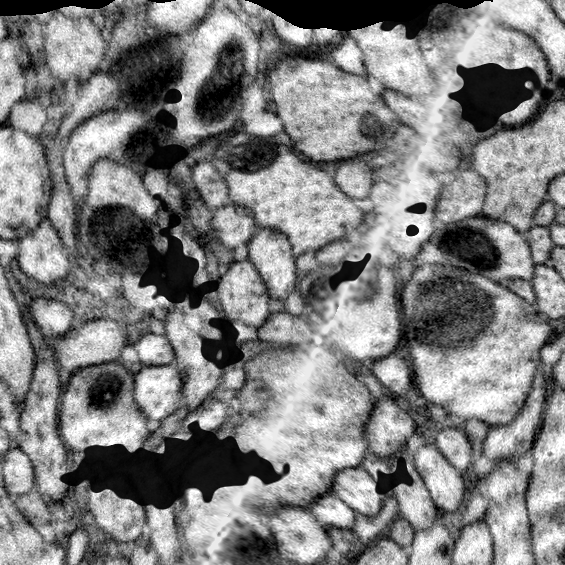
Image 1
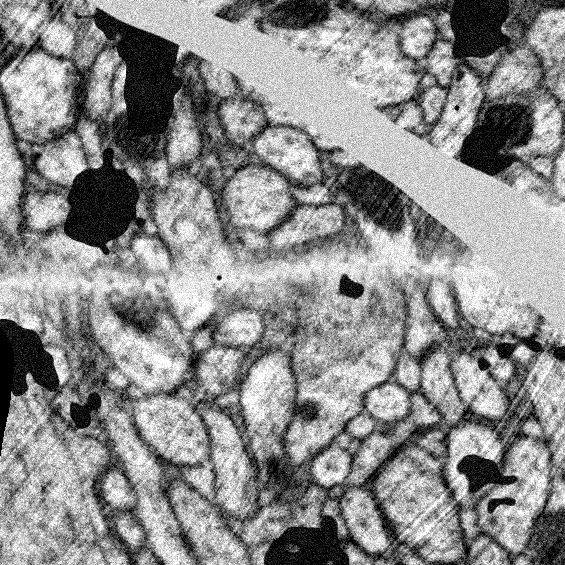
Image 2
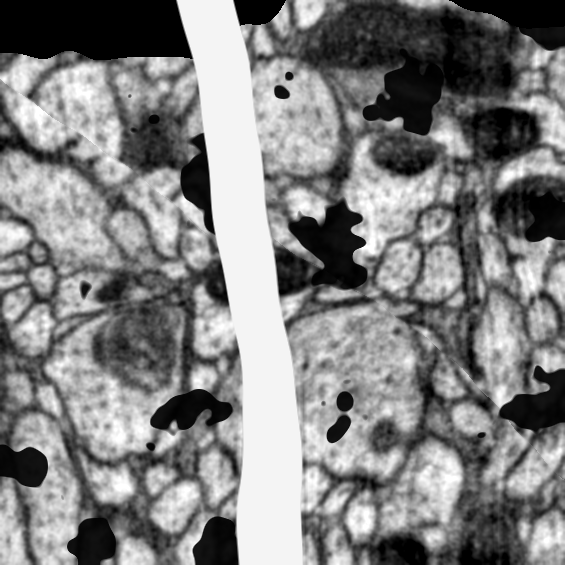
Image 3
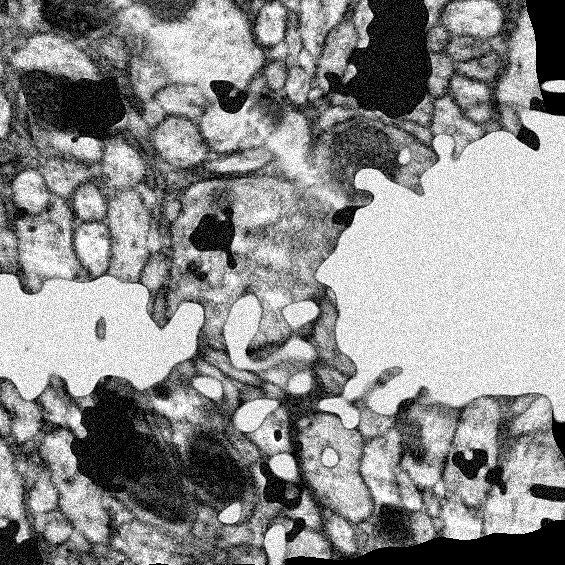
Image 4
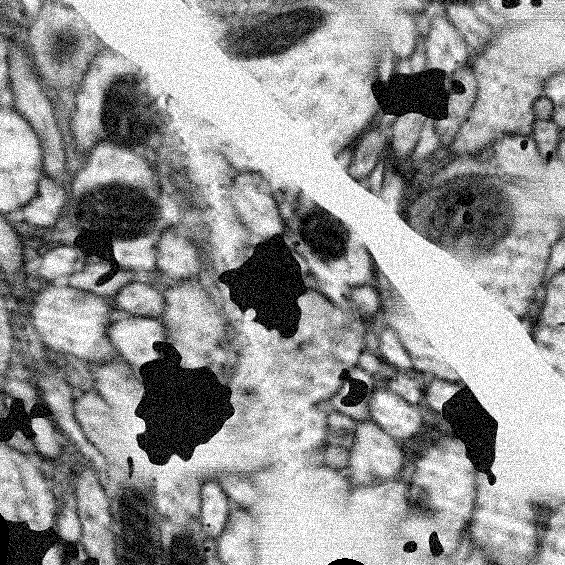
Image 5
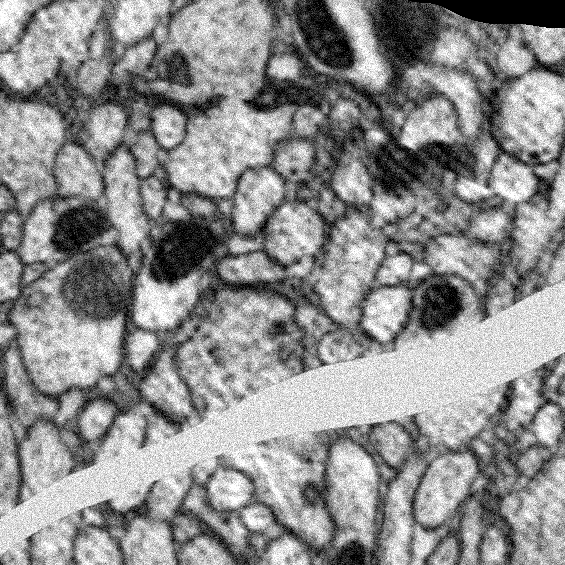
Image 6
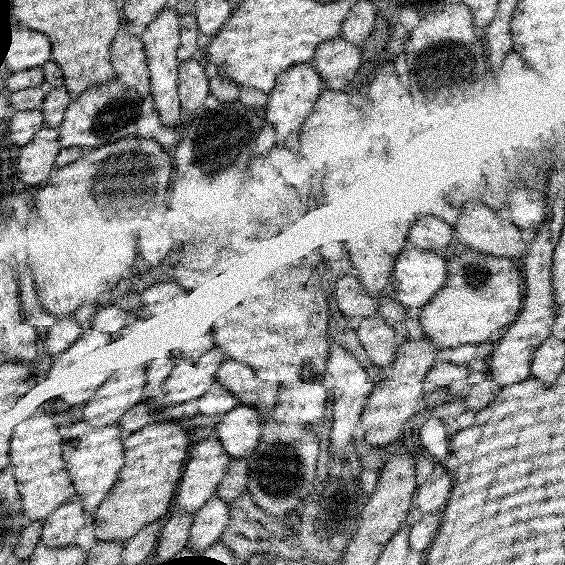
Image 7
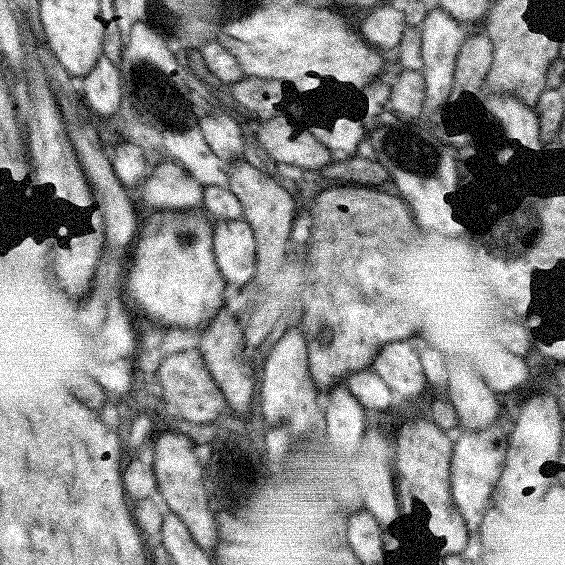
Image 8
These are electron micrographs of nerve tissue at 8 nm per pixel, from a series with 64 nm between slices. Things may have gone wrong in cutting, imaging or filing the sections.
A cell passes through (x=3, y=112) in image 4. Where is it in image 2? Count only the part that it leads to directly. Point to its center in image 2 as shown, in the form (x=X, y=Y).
(x=62, y=160)

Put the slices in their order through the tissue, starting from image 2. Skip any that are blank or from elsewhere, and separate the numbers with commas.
2, 6, 1, 7, 8, 3, 5, 4

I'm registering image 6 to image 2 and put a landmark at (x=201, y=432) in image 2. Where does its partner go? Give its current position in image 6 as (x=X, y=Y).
(x=417, y=501)

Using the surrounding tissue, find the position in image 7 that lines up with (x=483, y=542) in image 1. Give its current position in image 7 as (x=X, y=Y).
(x=22, y=433)

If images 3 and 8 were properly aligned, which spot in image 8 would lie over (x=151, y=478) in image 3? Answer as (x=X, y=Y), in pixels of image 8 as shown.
(x=516, y=338)

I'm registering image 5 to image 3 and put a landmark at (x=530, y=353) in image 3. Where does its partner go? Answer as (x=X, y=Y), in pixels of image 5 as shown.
(x=166, y=323)

